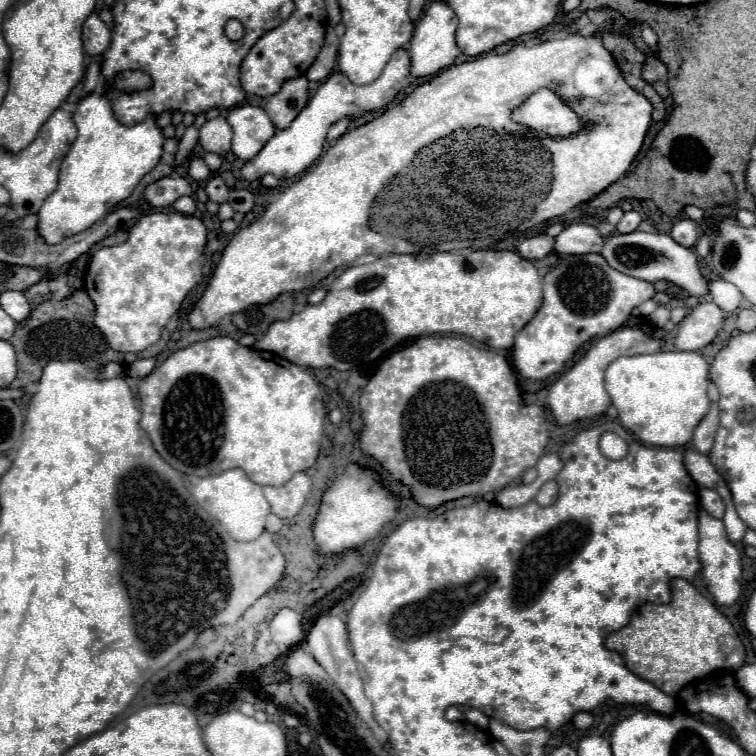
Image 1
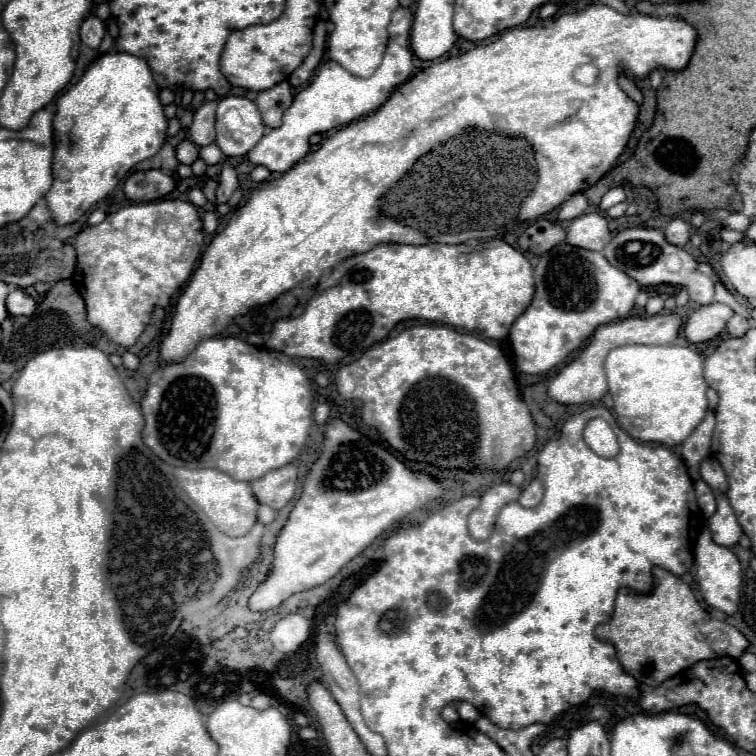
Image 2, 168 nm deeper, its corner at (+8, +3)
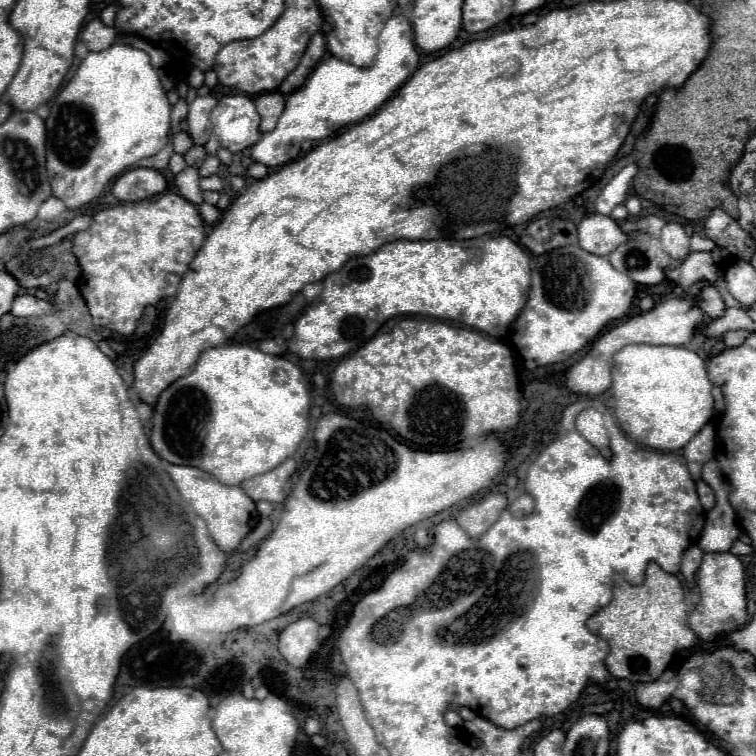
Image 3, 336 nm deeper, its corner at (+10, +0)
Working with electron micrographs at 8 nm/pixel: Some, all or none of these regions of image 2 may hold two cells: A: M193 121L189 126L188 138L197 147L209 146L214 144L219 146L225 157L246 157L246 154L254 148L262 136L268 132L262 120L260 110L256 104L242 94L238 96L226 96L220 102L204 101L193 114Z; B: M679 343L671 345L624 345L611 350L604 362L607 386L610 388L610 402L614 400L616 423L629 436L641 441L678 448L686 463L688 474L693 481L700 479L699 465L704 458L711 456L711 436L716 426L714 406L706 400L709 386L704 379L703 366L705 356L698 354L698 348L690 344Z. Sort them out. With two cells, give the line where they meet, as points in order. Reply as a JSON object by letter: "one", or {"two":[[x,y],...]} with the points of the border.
{"A":{"two":[[217,102],[214,125],[215,142]]},"B":{"two":[[710,404],[705,410],[703,418],[678,446]]}}

